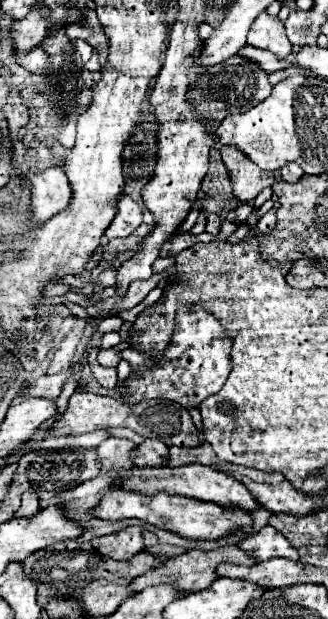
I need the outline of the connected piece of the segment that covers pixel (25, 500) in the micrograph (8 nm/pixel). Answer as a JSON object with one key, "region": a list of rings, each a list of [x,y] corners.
{"region":[[[24,492],[24,494],[22,494],[22,504],[20,504],[16,516],[22,518],[22,516],[32,516],[32,514],[36,514],[36,512],[40,510],[40,504],[38,504],[38,502],[40,502],[40,498],[38,498],[34,492]]]}

